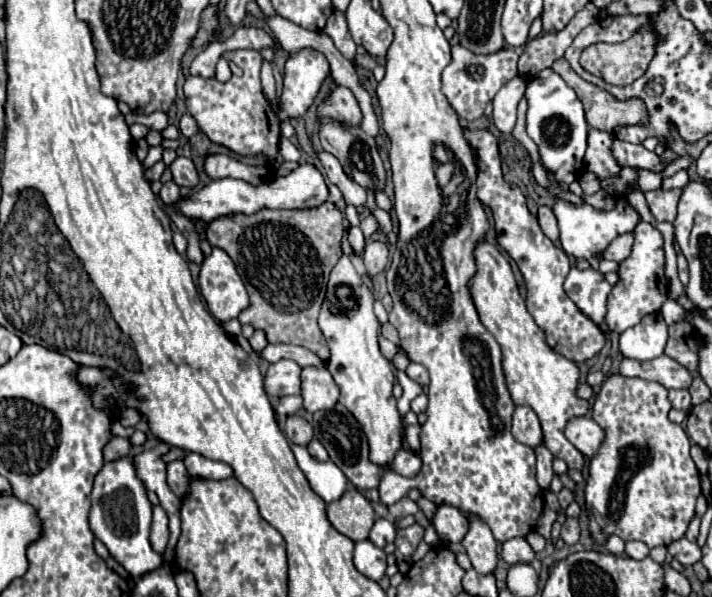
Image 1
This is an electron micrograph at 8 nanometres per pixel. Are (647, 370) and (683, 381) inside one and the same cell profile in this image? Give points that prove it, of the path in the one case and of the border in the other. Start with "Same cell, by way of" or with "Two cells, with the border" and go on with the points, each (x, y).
Same cell, by way of (681, 383)

